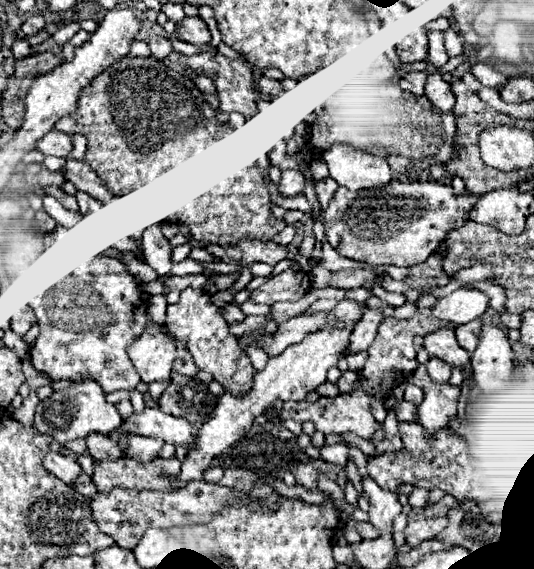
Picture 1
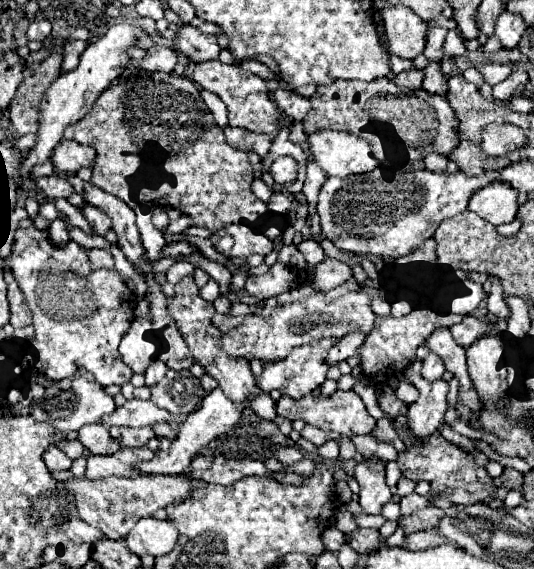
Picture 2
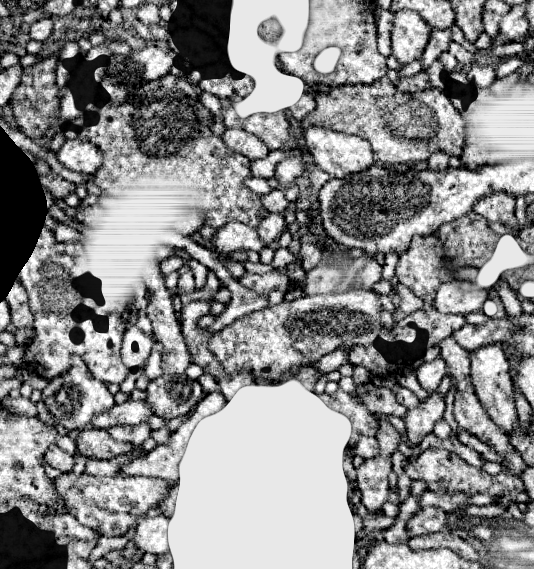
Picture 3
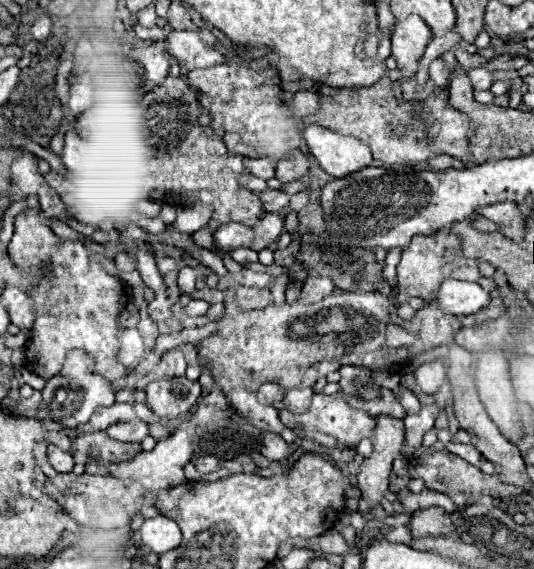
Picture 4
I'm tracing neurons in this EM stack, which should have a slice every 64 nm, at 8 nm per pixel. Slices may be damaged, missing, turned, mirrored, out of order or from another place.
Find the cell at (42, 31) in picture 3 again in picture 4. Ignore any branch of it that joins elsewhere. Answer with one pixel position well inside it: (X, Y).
(43, 22)

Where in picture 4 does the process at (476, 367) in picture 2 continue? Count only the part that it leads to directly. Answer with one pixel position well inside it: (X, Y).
(492, 378)

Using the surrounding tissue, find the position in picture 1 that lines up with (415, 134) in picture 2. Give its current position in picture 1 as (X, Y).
(423, 144)

